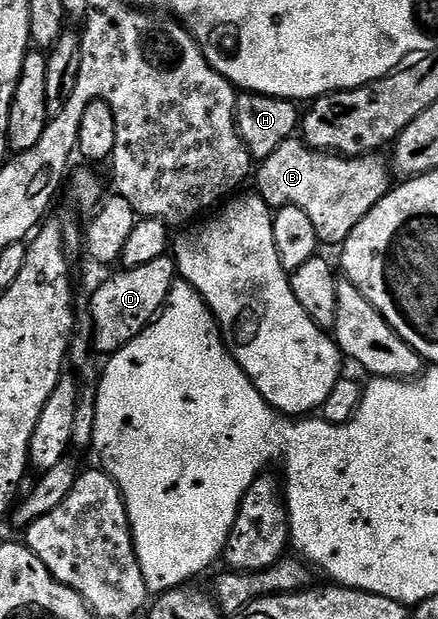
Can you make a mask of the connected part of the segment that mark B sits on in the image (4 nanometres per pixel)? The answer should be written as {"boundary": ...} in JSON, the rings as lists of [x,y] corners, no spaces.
{"boundary":[[[292,138],[281,142],[269,158],[258,165],[253,176],[257,194],[268,208],[278,210],[287,206],[297,206],[305,210],[317,230],[320,245],[335,244],[341,246],[349,234],[381,202],[385,193],[393,187],[392,169],[382,160],[382,155],[341,156],[330,152],[318,152],[302,139]]]}

